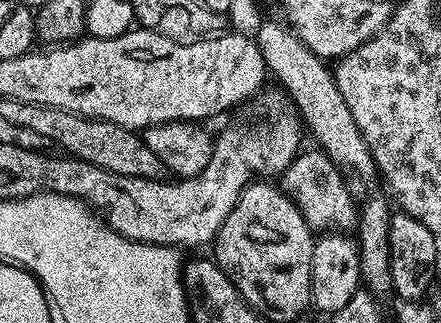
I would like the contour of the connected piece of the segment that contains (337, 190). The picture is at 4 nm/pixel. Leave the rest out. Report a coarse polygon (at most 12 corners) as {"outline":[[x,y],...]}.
{"outline":[[318,147],[300,152],[285,190],[316,234],[358,222],[345,174]]}

